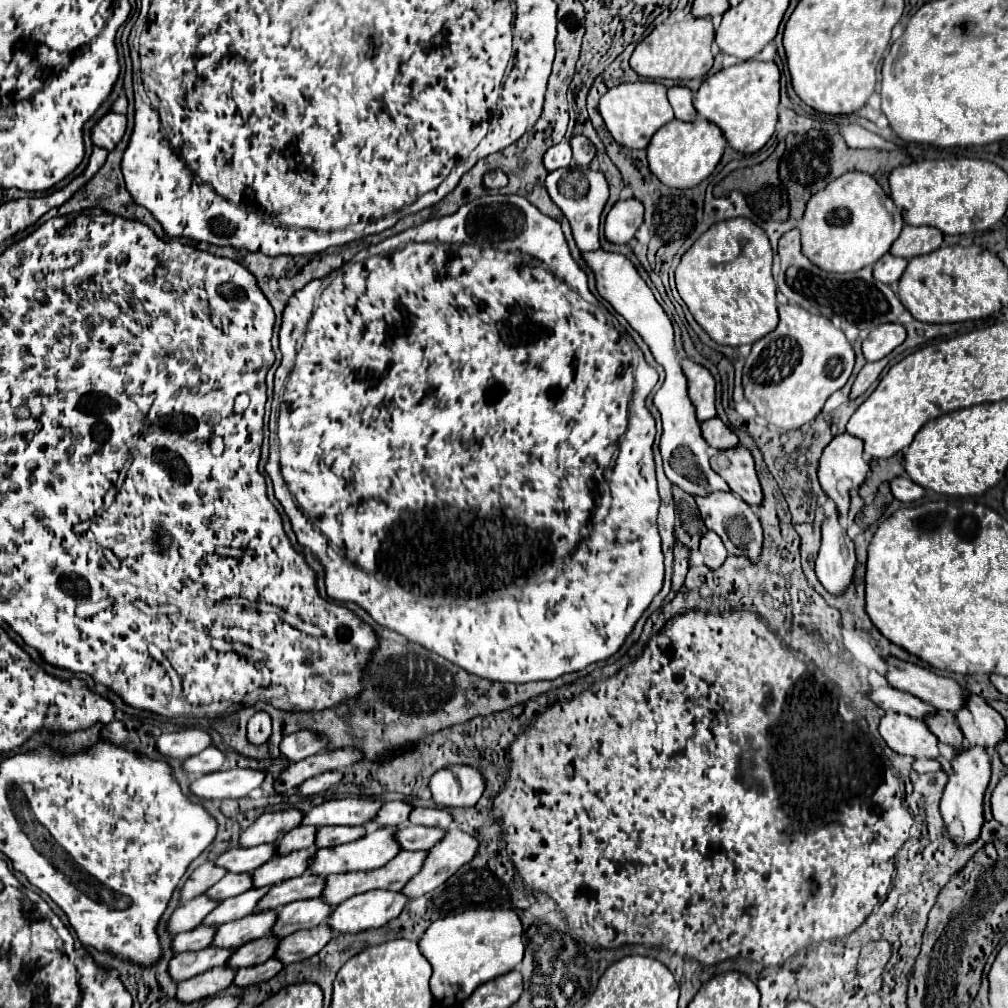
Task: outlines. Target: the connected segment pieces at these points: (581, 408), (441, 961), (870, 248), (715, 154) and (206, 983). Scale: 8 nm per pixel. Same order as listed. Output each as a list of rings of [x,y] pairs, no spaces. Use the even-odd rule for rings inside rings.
[[[482,195],[482,197],[478,197],[478,199],[474,199],[474,201],[466,203],[466,205],[462,205],[454,215],[426,221],[420,227],[402,231],[402,233],[398,233],[394,237],[388,237],[386,241],[382,241],[382,243],[378,243],[374,247],[362,249],[360,253],[356,253],[340,269],[332,271],[330,275],[326,275],[322,279],[314,279],[304,289],[296,291],[290,297],[290,301],[286,303],[286,309],[282,313],[282,327],[280,327],[282,363],[276,369],[274,375],[274,397],[276,397],[276,403],[280,401],[280,405],[278,405],[278,413],[271,413],[270,416],[270,453],[265,470],[271,477],[275,497],[280,501],[280,505],[284,507],[284,511],[286,511],[286,515],[290,519],[290,525],[292,525],[292,529],[296,533],[298,543],[302,547],[308,547],[314,553],[314,557],[324,567],[324,573],[326,573],[324,583],[326,583],[328,597],[336,599],[336,601],[352,601],[352,603],[356,603],[368,615],[372,615],[372,619],[378,625],[390,629],[390,631],[400,633],[408,641],[418,643],[418,645],[426,647],[428,651],[434,651],[440,657],[452,661],[454,665],[460,665],[462,669],[468,669],[468,673],[472,673],[476,677],[484,677],[488,681],[522,684],[530,681],[553,680],[556,677],[560,677],[560,675],[564,675],[564,673],[580,671],[580,669],[588,667],[594,661],[602,661],[602,659],[614,655],[620,649],[620,645],[624,643],[624,639],[630,635],[630,631],[634,629],[636,621],[642,617],[642,613],[646,611],[646,607],[650,605],[650,601],[654,599],[654,595],[662,589],[662,581],[664,581],[664,555],[662,555],[662,549],[660,549],[660,535],[658,535],[658,529],[656,529],[656,515],[658,515],[658,505],[660,505],[660,497],[658,497],[658,489],[656,489],[656,477],[654,477],[654,456],[652,450],[656,427],[654,417],[647,409],[645,403],[648,395],[650,395],[650,391],[658,383],[658,373],[644,359],[641,359],[643,358],[642,351],[624,328],[620,324],[618,325],[617,321],[615,321],[615,324],[612,324],[610,320],[617,319],[609,314],[600,304],[600,301],[590,293],[590,289],[588,289],[588,277],[580,269],[580,265],[572,259],[568,243],[564,239],[564,233],[560,229],[560,223],[556,219],[550,219],[544,213],[540,213],[526,197],[520,197],[520,195]],[[616,451],[618,451],[616,467],[614,467],[614,473],[612,473],[612,479],[610,479],[612,507],[610,507],[610,513],[606,515],[606,519],[600,523],[600,525],[604,525],[604,538],[601,537],[601,540],[604,540],[601,541],[603,545],[588,545],[586,537],[590,535],[590,529],[592,529],[592,515],[594,515],[594,509],[600,503],[598,485],[604,481],[604,469],[608,467],[608,463],[612,461],[612,457],[614,457]]]
[[[468,909],[460,915],[444,917],[440,921],[434,921],[424,937],[420,939],[420,953],[428,959],[432,965],[432,977],[430,977],[430,989],[438,1005],[460,1005],[464,1003],[476,987],[480,987],[486,981],[496,979],[498,975],[504,975],[512,969],[516,969],[524,955],[524,943],[522,943],[522,923],[512,909]]]
[[[854,171],[812,195],[798,227],[802,231],[802,253],[814,265],[832,273],[850,273],[874,265],[888,253],[904,227],[904,219],[874,177]]]
[[[708,119],[696,121],[670,121],[668,125],[660,127],[650,145],[648,145],[648,163],[650,169],[660,181],[668,187],[688,189],[700,185],[720,163],[726,149],[726,137],[722,135],[718,125],[712,125]]]
[[[220,965],[218,969],[208,969],[206,973],[200,973],[188,981],[182,981],[178,987],[176,999],[190,1003],[196,999],[214,997],[220,991],[228,989],[234,983],[234,977],[236,977],[236,969],[232,969],[230,965]]]

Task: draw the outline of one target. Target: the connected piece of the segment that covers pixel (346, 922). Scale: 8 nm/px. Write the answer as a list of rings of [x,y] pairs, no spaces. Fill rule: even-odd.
[[[368,891],[350,897],[330,913],[330,927],[340,933],[360,933],[396,919],[410,899],[400,891]]]

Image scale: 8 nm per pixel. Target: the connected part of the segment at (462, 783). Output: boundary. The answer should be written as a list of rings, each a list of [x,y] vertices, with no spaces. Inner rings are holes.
[[[448,765],[432,775],[430,789],[440,807],[472,807],[484,793],[484,775],[472,765]]]

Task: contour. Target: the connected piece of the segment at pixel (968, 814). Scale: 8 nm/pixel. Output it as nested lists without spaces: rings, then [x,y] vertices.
[[[964,745],[964,753],[952,753],[952,769],[954,773],[948,779],[948,785],[944,789],[942,801],[940,801],[940,811],[944,817],[944,833],[960,843],[972,843],[978,839],[980,835],[980,827],[982,827],[982,799],[984,799],[984,791],[988,787],[990,781],[990,755],[984,747],[980,745]]]

